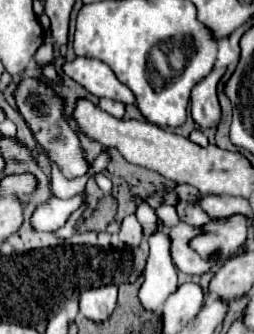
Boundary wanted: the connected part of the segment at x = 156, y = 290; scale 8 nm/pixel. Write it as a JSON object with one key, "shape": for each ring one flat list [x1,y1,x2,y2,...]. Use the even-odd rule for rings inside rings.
{"shape":[[159,224,159,230,153,236,149,236,149,258,147,258,147,266,143,270,143,284,139,290,139,300,145,310,159,314,165,300,175,290,177,290,177,268,169,254,169,236,163,232,163,226]]}

